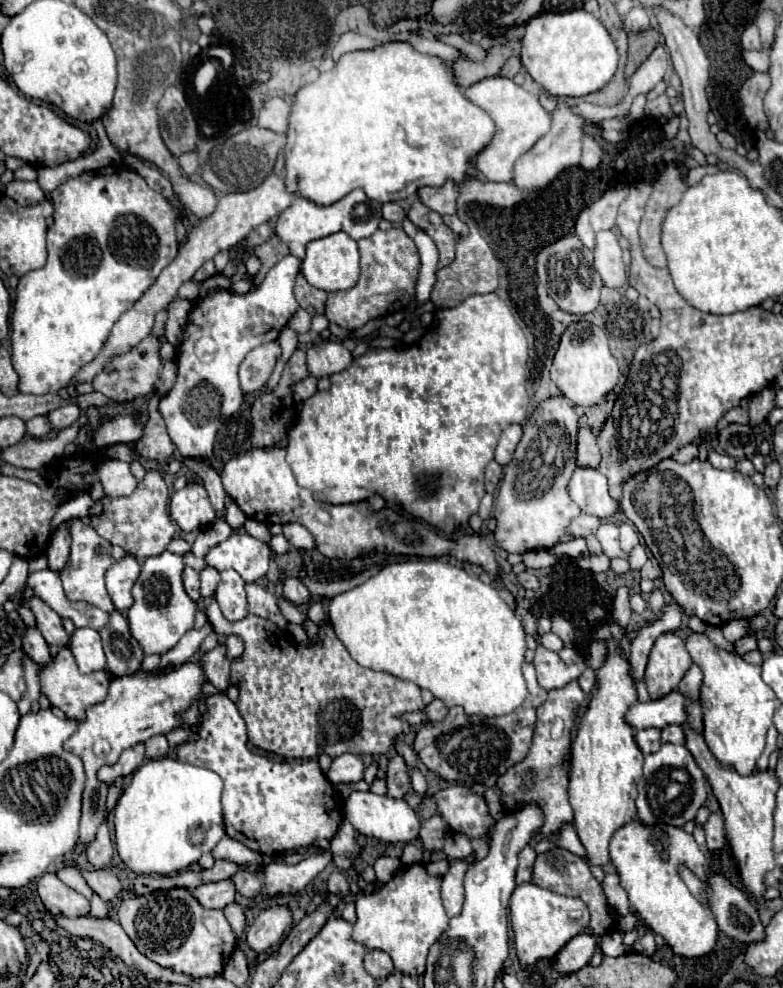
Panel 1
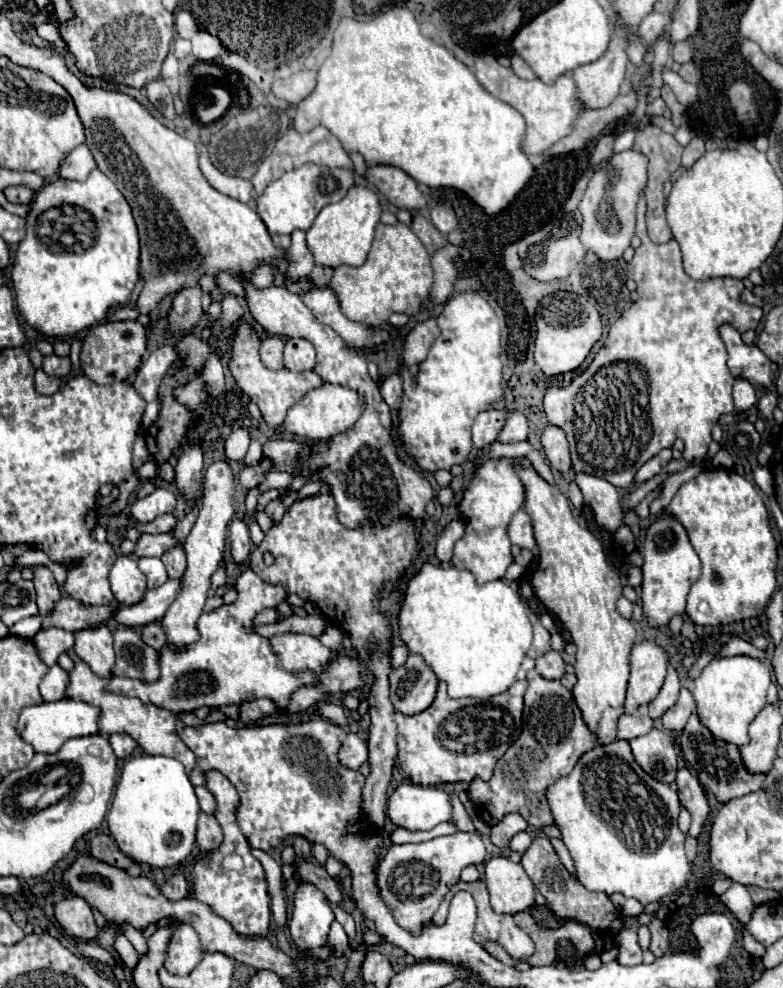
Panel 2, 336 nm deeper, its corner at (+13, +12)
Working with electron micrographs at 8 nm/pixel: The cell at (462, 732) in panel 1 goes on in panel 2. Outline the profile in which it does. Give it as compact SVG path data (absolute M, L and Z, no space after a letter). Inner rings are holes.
M517 680L505 694L493 696L491 700L475 700L475 698L459 698L451 700L447 696L447 684L439 682L435 702L415 716L395 714L397 722L397 746L399 746L399 762L405 774L421 786L437 786L445 782L473 782L475 778L491 780L493 768L497 760L507 752L507 748L515 742L515 728L517 738L521 732L521 710L523 710L523 694L527 690L525 680Z

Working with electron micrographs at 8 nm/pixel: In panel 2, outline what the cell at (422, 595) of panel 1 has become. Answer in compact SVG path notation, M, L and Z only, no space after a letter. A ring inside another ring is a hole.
M425 562L407 582L397 624L399 638L405 642L409 652L423 656L425 664L435 672L437 680L445 680L449 684L451 698L487 700L507 692L509 686L517 680L517 670L533 640L527 608L523 606L517 592L513 592L503 580L477 584L469 570L459 570L455 566L441 568L431 562Z

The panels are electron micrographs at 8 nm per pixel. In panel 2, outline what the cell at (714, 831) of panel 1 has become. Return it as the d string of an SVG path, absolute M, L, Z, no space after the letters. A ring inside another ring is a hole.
M687 768L677 772L677 786L679 786L679 800L681 804L691 812L691 828L689 834L691 836L699 836L703 830L703 824L709 816L709 804L703 792L703 786L699 784L699 780L695 776L691 776L691 772Z

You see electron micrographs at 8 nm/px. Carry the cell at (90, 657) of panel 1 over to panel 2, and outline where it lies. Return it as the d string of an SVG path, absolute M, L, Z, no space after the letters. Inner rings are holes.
M107 626L85 628L75 632L75 652L91 666L97 676L109 676L111 664L115 664L113 654L113 634Z

